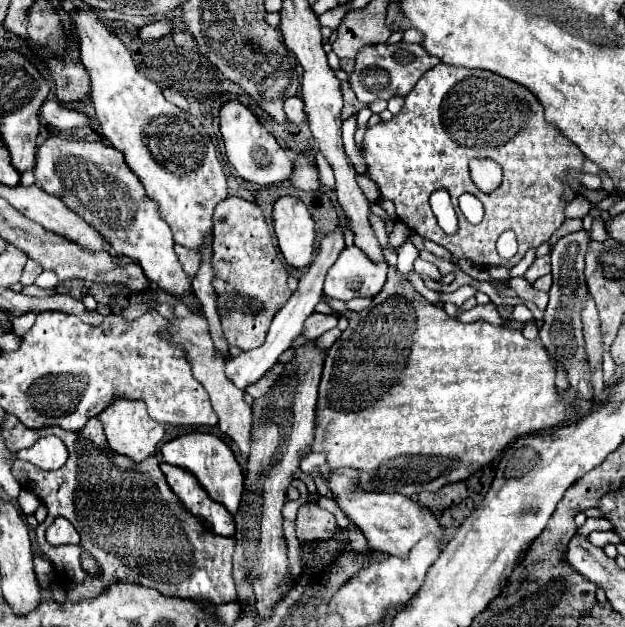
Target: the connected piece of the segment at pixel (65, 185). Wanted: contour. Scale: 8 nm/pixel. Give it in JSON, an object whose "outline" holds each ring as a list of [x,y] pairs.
{"outline":[[[51,135],[43,141],[43,145],[37,149],[37,161],[35,161],[35,183],[47,191],[49,195],[59,197],[73,213],[77,213],[81,219],[85,219],[91,227],[95,227],[117,253],[123,253],[131,259],[137,259],[143,267],[149,281],[155,281],[161,289],[171,293],[173,297],[193,297],[191,291],[191,277],[183,271],[179,265],[179,259],[173,251],[173,235],[169,225],[159,217],[157,205],[145,195],[143,185],[133,175],[133,171],[127,167],[123,153],[119,153],[115,147],[105,145],[101,141],[81,141],[81,139],[65,139],[59,135]]]}

